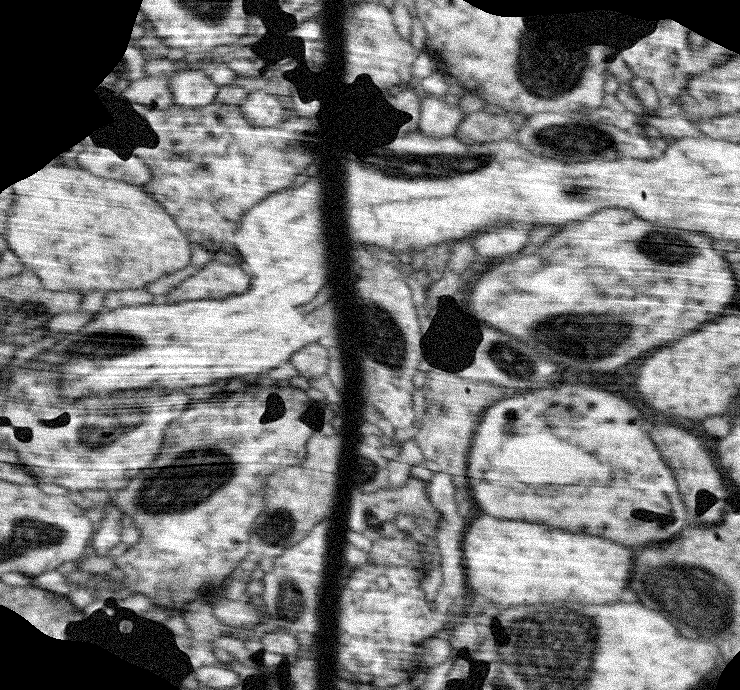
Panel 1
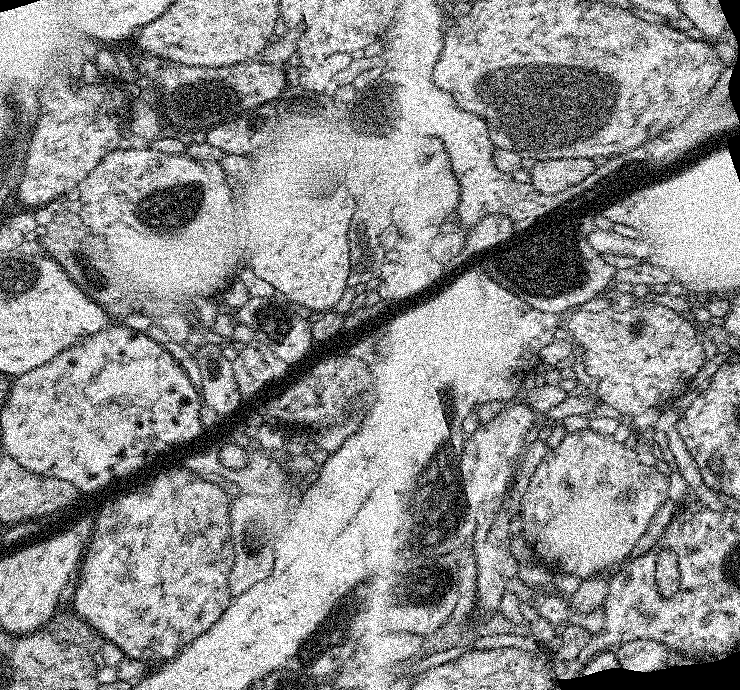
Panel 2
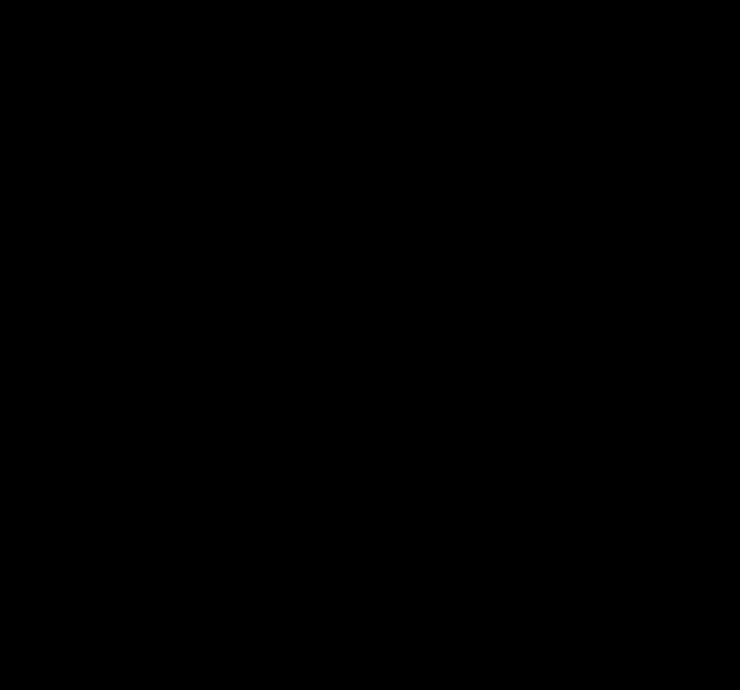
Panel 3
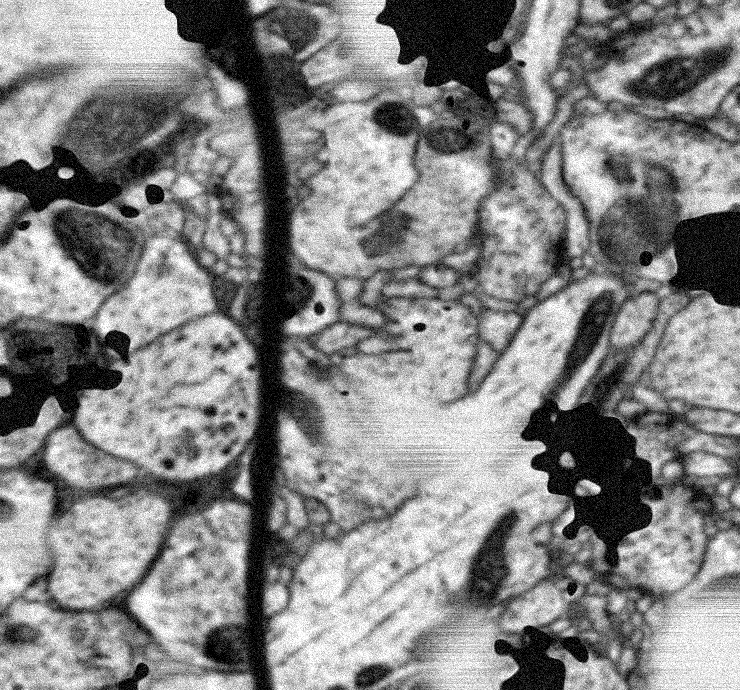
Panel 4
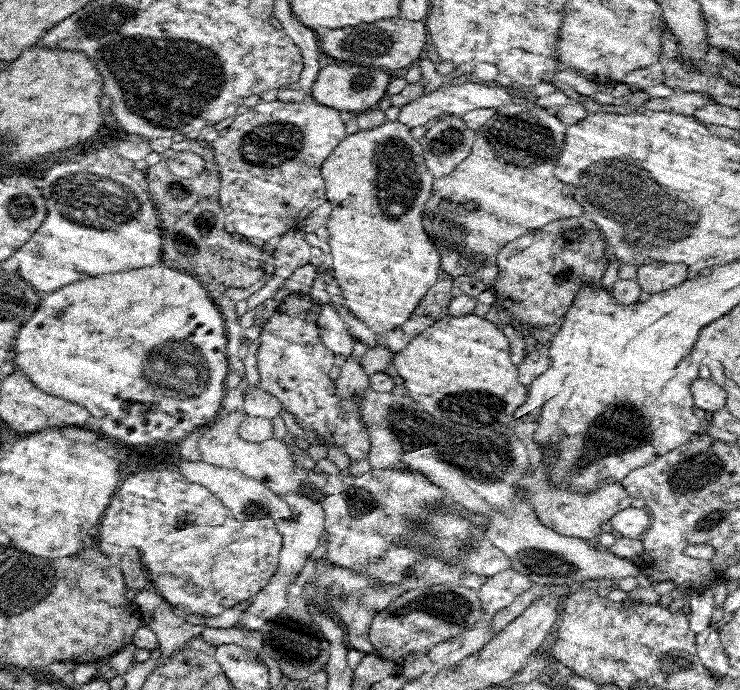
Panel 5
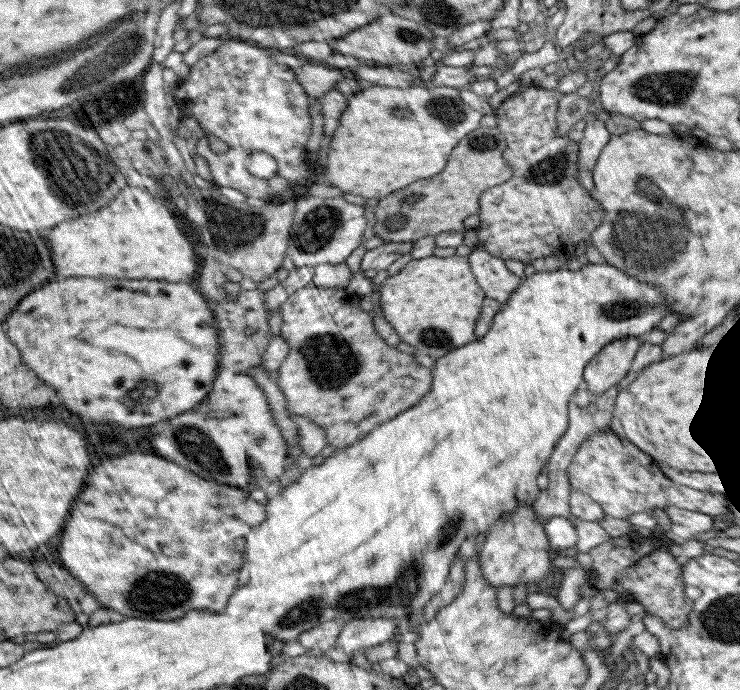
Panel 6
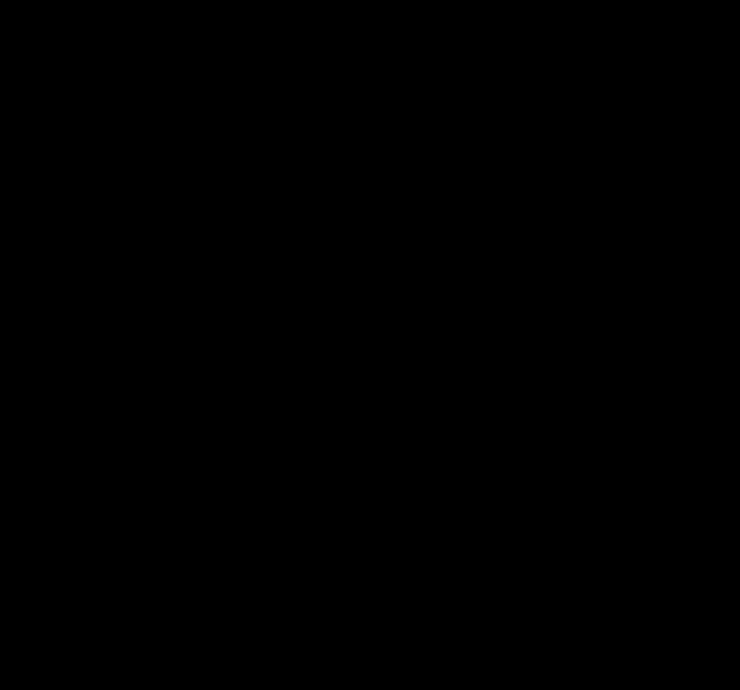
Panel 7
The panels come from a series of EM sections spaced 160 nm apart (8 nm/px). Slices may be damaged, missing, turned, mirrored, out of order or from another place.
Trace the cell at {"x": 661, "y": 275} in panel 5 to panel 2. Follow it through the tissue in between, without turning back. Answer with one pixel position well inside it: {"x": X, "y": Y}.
{"x": 552, "y": 176}

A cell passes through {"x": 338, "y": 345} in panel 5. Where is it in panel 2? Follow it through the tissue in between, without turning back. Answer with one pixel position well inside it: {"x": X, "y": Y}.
{"x": 287, "y": 336}

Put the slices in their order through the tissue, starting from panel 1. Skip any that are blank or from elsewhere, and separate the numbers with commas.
1, 6, 4, 2, 5

